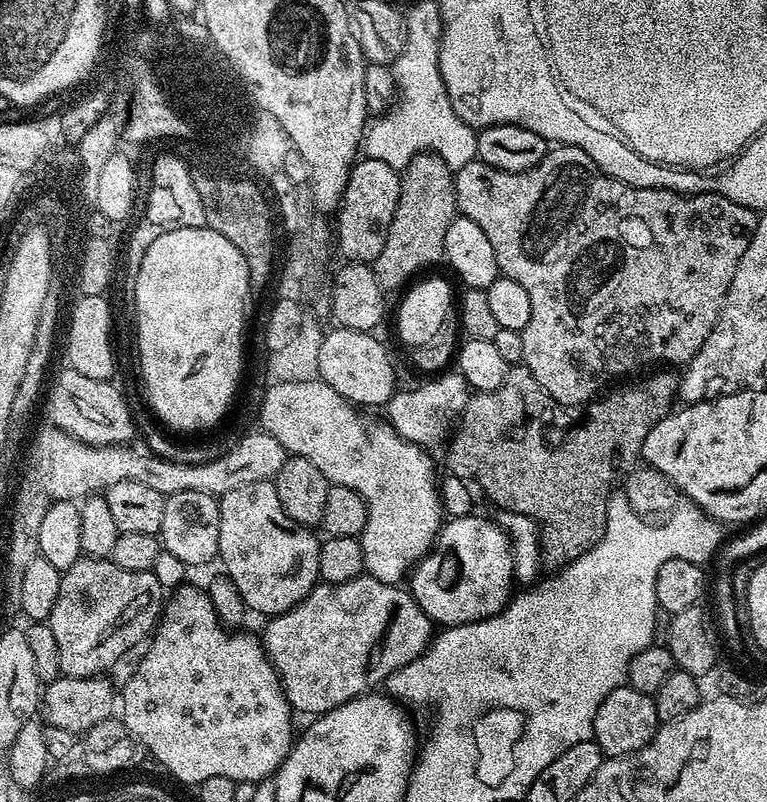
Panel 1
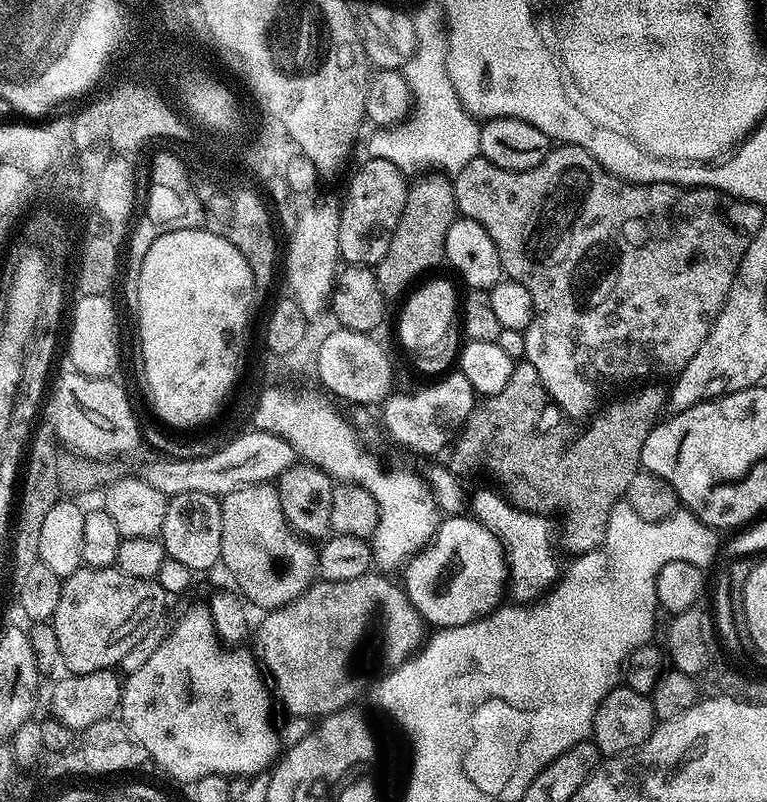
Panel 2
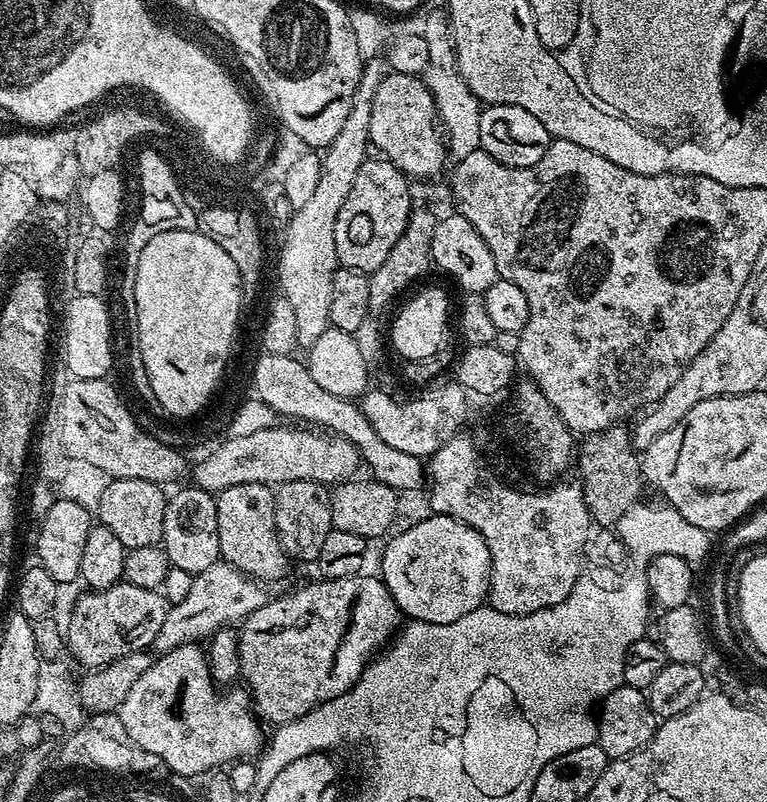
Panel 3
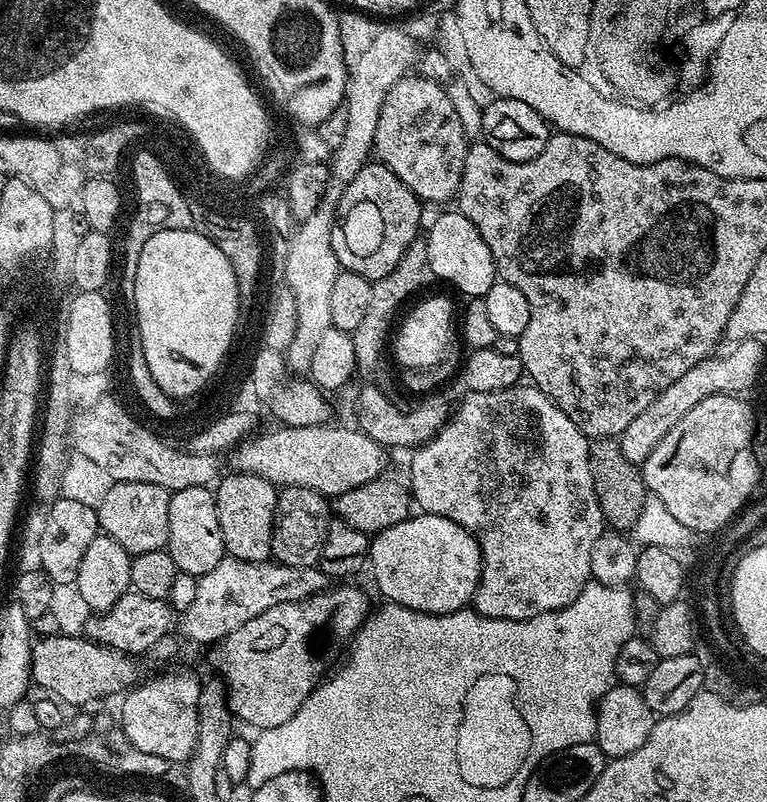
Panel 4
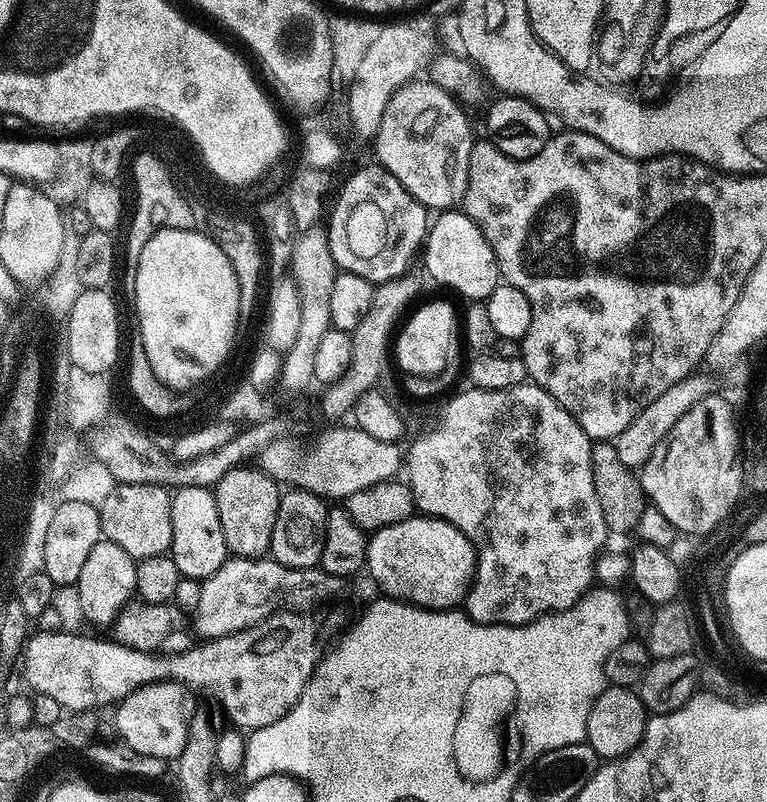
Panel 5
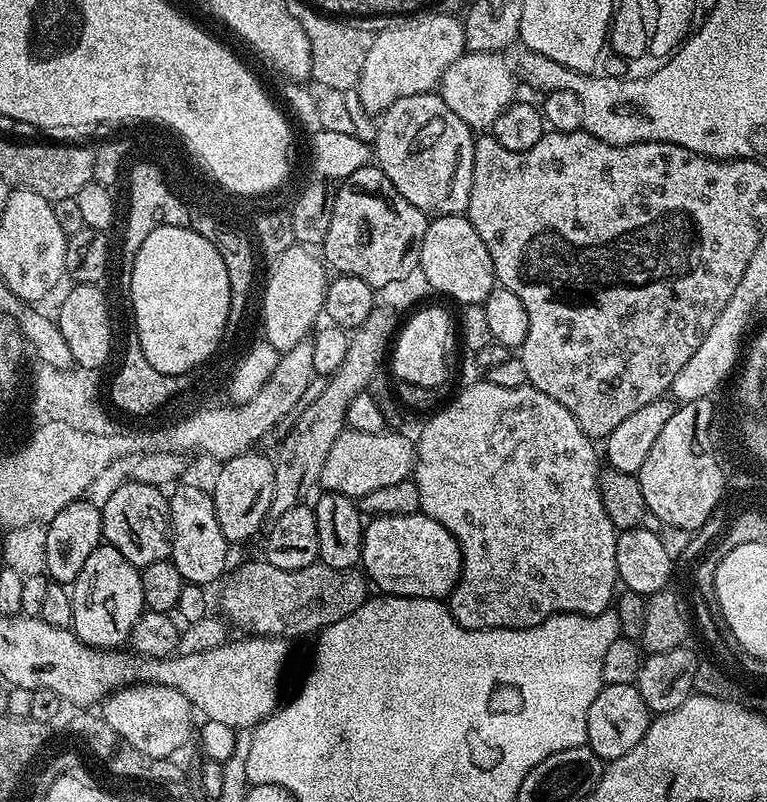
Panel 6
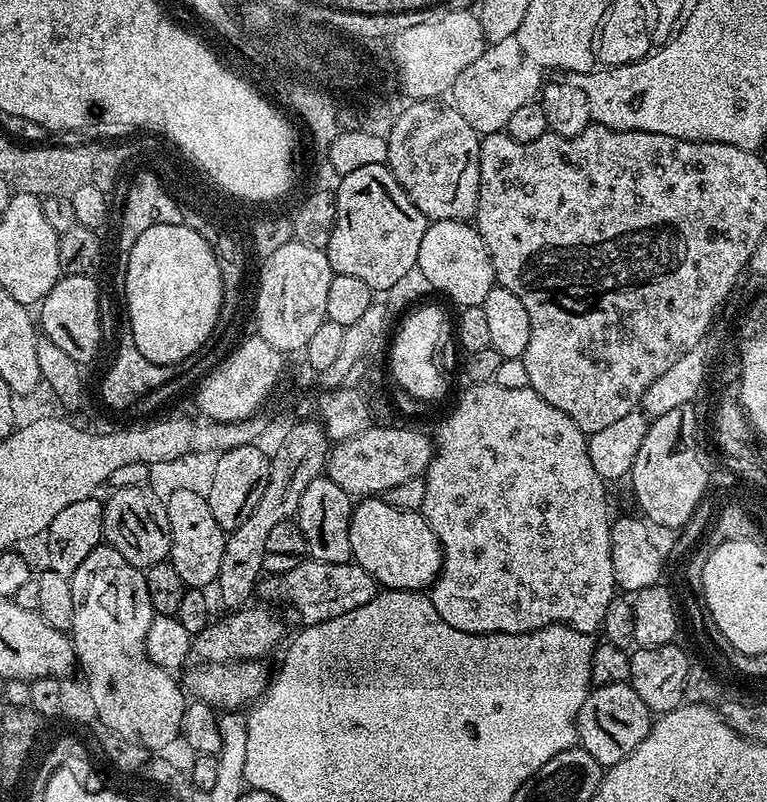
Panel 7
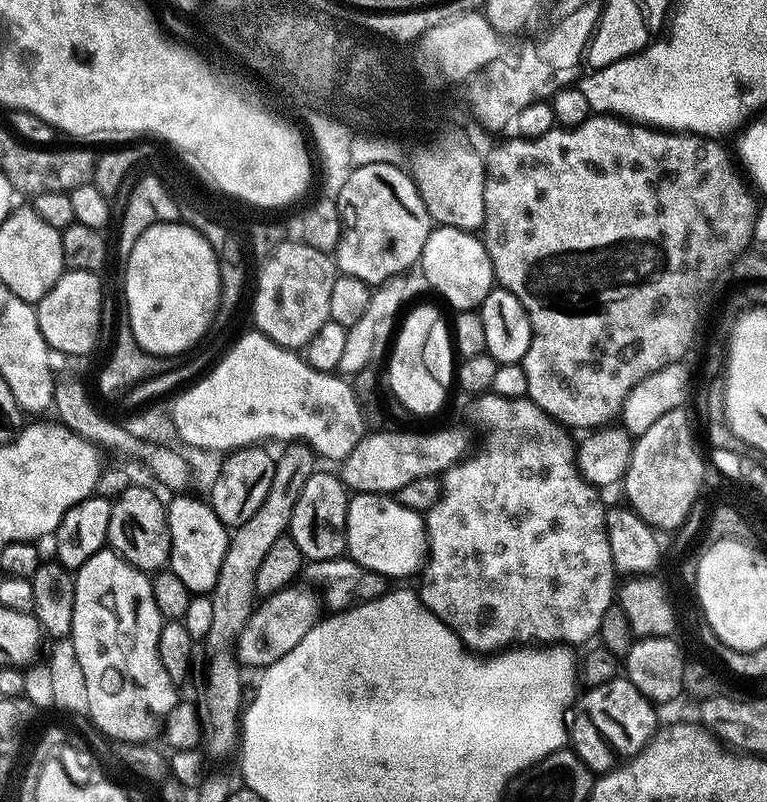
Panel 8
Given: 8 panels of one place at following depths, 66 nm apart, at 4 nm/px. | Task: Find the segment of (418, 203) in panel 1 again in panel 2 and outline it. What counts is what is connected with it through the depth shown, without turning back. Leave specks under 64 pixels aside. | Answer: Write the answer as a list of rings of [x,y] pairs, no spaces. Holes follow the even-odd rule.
[[[428,174],[417,180],[420,181],[409,187],[406,206],[402,206],[402,218],[398,218],[394,238],[390,238],[386,254],[374,268],[378,286],[385,298],[403,297],[421,279],[419,276],[423,272],[430,271],[436,263],[444,260],[446,230],[450,230],[453,220],[458,216],[456,199],[447,179]]]

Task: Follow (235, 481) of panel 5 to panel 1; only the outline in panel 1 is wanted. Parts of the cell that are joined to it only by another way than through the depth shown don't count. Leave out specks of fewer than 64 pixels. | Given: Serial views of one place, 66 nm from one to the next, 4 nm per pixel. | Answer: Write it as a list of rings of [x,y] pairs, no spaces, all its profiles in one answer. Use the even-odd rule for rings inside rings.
[[[259,480],[258,482],[250,482],[246,486],[238,486],[238,490],[230,490],[225,496],[219,497],[220,517],[218,518],[218,557],[219,563],[222,565],[228,577],[234,582],[234,586],[238,590],[238,594],[242,594],[244,604],[253,613],[261,612],[264,618],[281,616],[284,612],[289,612],[294,606],[301,604],[305,598],[310,595],[312,589],[316,587],[320,580],[320,567],[318,566],[318,558],[320,557],[321,541],[316,540],[316,536],[311,527],[297,526],[293,524],[292,519],[286,514],[286,510],[282,506],[282,502],[278,500],[278,490],[272,480]]]

